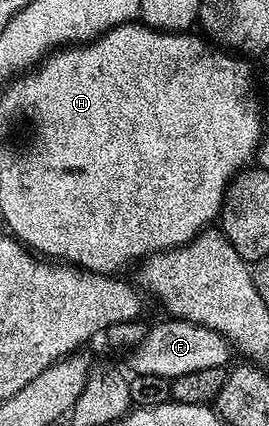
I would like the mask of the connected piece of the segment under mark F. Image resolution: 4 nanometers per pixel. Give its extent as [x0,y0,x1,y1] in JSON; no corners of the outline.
[132,319,235,379]

